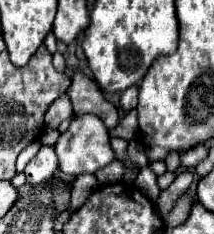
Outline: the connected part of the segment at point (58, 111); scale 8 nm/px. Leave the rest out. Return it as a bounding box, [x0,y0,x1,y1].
[46,95,72,129]

